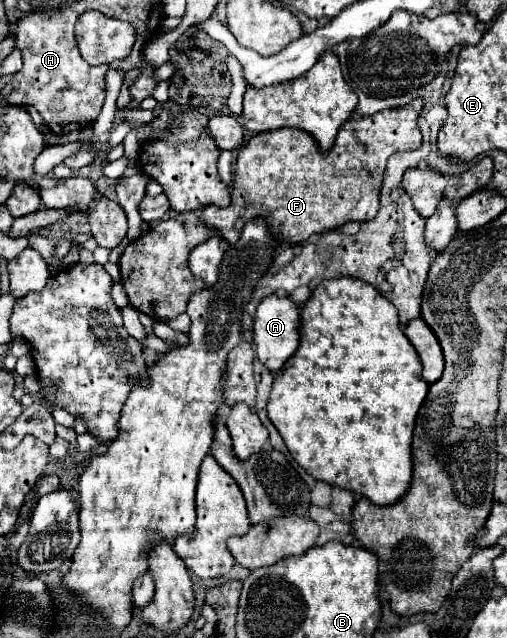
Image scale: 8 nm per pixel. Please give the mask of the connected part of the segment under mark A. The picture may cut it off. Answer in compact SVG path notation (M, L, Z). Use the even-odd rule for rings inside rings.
M268 295L262 299L262 303L256 309L254 315L254 329L252 329L252 341L256 345L256 355L258 361L268 367L272 373L276 373L288 357L294 355L298 349L298 305L294 305L288 297L278 297L278 295Z

